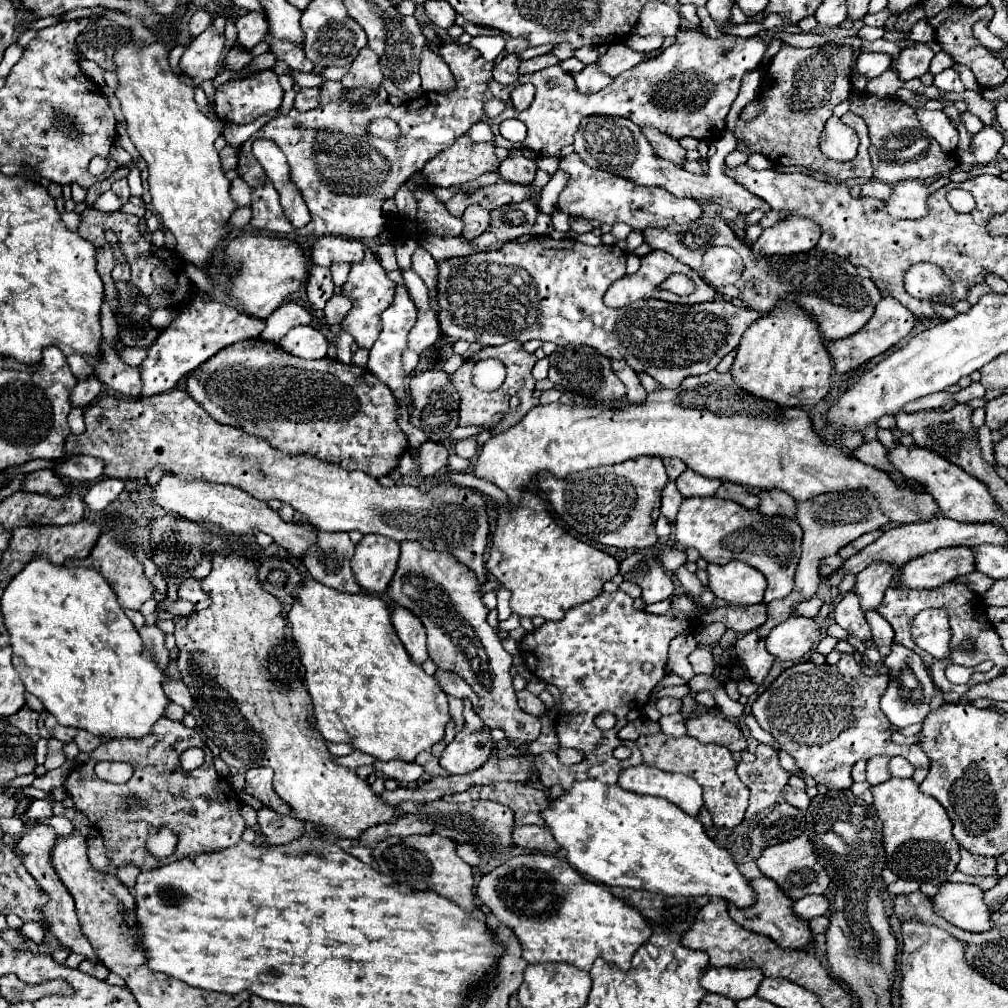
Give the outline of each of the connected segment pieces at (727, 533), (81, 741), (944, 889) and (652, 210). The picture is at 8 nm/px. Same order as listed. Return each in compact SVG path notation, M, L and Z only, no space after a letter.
M688 497L682 501L678 519L676 519L676 541L688 549L694 547L702 559L708 563L728 563L728 561L746 561L748 565L756 567L764 577L768 579L768 599L766 603L774 599L784 599L790 595L794 587L794 573L800 559L800 541L802 541L802 529L796 521L790 519L770 519L758 511L750 511L730 499L718 499L718 497Z
M78 729L78 735L74 737L76 745L80 747L80 751L94 751L98 747L98 737L92 735L92 733L86 733L84 729Z
M942 883L936 897L932 897L934 911L958 929L970 933L984 933L992 929L992 911L982 901L982 889L968 883Z
M576 153L562 157L559 168L568 173L568 183L558 197L558 209L566 215L584 217L588 221L596 219L608 225L622 221L636 231L644 231L646 227L668 227L672 223L688 223L702 217L702 207L694 199L678 199L672 193L666 193L666 189L640 187L608 171L590 169Z

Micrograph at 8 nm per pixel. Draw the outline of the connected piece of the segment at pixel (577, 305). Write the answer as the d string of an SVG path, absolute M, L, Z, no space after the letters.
M534 237L532 241L528 241L526 245L518 245L516 241L506 243L502 249L498 251L482 251L482 253L472 253L468 257L450 257L444 261L438 261L438 279L436 279L436 299L440 305L440 313L438 313L438 323L444 335L452 337L452 339L464 339L468 343L482 343L482 345L504 345L506 341L530 341L530 339L540 339L540 341L550 341L556 345L590 345L594 349L598 349L600 353L604 353L610 359L624 359L634 371L644 371L648 375L652 375L662 387L678 387L682 383L682 379L690 377L690 375L702 375L712 371L724 355L728 355L732 349L738 347L742 333L748 329L748 325L752 321L756 321L758 317L762 317L762 313L754 311L754 309L738 309L734 307L730 301L726 299L716 299L710 303L698 303L698 305L672 305L672 303L664 303L658 299L646 299L646 301L636 301L630 307L620 307L620 309L612 309L608 307L602 297L606 293L606 289L618 281L620 277L626 275L626 253L618 247L618 245L598 245L598 247L590 247L572 239L552 239L552 237Z

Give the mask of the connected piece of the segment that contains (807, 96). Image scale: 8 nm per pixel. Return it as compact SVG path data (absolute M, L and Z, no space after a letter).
M782 43L772 63L764 73L764 83L760 87L760 99L764 103L764 113L750 123L736 125L736 139L744 139L750 149L766 155L772 163L780 165L804 165L814 171L826 173L836 181L846 181L850 177L872 179L872 163L868 155L868 131L862 135L862 147L858 155L848 163L838 163L826 157L818 147L820 131L824 123L832 117L832 111L852 93L850 67L854 59L854 49L850 45L820 45L810 49L792 47Z

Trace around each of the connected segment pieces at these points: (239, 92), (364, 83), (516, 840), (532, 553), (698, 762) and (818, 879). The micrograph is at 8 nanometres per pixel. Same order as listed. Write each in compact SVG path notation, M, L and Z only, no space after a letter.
M260 71L244 79L234 79L216 89L214 97L214 111L220 119L228 123L250 123L258 119L260 115L266 115L270 111L276 111L282 103L284 91L278 85L278 77L274 71Z
M366 45L360 49L350 71L342 77L344 87L378 87L382 83L382 71L378 65L378 55Z
M516 825L512 829L512 843L530 851L558 851L560 845L552 837L548 827L540 825Z
M526 491L514 511L508 513L506 507L500 507L486 571L512 591L510 607L514 613L558 621L570 607L594 599L604 581L618 573L618 563L612 555L570 537L552 519L546 503Z
M656 733L648 737L636 739L638 749L644 755L644 763L658 767L670 773L684 773L696 779L704 787L704 807L710 811L712 821L716 827L732 829L742 823L744 811L748 807L750 791L746 785L736 777L736 761L732 753L722 745L706 745L698 739L684 735L684 737L666 737L666 733Z
M808 837L790 839L786 843L780 843L780 845L764 849L762 855L758 857L756 865L758 865L760 873L770 877L770 879L774 879L778 883L778 887L782 889L782 893L786 897L790 897L792 901L802 899L804 895L810 895L810 893L818 893L820 895L820 893L824 893L828 889L828 883L830 883L826 871L816 861L816 855L814 855L814 849L812 849Z

